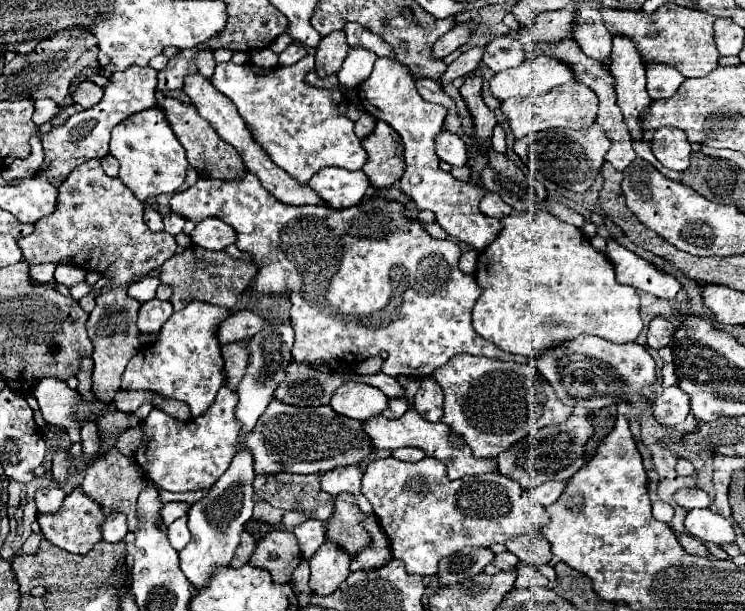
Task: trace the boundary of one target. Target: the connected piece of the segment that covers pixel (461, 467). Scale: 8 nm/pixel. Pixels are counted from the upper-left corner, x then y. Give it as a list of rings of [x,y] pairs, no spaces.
[[[408,410],[398,420],[388,420],[384,416],[376,416],[376,418],[364,422],[364,430],[370,434],[376,450],[394,450],[394,448],[414,446],[414,448],[424,450],[426,456],[438,458],[440,462],[446,464],[446,472],[448,472],[450,480],[458,480],[458,478],[474,476],[474,474],[496,472],[496,458],[476,458],[476,456],[472,456],[466,442],[456,432],[452,432],[450,426],[446,426],[444,422],[436,422],[436,424],[428,422],[416,410]]]

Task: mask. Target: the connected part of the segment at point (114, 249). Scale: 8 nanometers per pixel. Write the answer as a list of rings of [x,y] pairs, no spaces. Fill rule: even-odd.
[[[100,160],[80,164],[68,180],[60,184],[58,204],[50,216],[34,224],[34,232],[18,238],[24,260],[36,264],[76,264],[88,272],[98,272],[108,278],[104,292],[96,296],[96,306],[86,322],[88,338],[94,344],[94,386],[96,394],[114,394],[120,390],[122,372],[132,356],[140,350],[140,330],[136,326],[140,304],[128,296],[128,286],[148,272],[160,268],[176,250],[172,234],[152,232],[144,222],[144,204],[120,182],[110,178],[100,168]]]

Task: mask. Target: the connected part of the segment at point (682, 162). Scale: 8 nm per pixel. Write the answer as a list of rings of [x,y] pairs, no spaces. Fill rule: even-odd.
[[[660,128],[654,130],[650,140],[652,154],[670,170],[686,170],[690,164],[690,142],[686,134],[676,128]]]

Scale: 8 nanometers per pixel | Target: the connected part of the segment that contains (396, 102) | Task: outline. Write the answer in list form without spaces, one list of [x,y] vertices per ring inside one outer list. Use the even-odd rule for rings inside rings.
[[[378,58],[374,70],[368,80],[360,86],[360,98],[366,100],[364,108],[376,120],[388,122],[402,138],[404,144],[404,162],[406,172],[400,178],[400,186],[404,194],[408,194],[420,210],[432,210],[436,214],[438,224],[454,238],[470,244],[476,250],[484,250],[500,232],[500,222],[496,218],[488,218],[480,214],[478,204],[484,198],[486,190],[472,182],[460,182],[452,178],[448,172],[440,170],[438,156],[436,156],[436,134],[440,134],[444,126],[446,110],[438,104],[426,102],[418,90],[416,80],[408,66],[404,66],[396,58]]]

